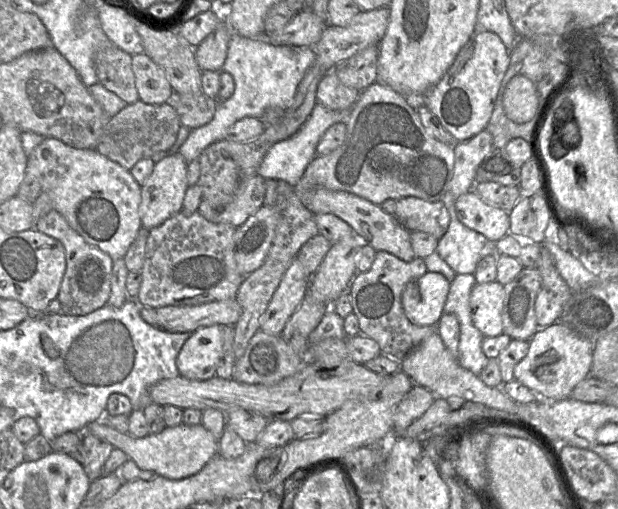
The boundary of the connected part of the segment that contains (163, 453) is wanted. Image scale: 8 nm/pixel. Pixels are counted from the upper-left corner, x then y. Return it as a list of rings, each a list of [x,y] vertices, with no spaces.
[[[105,419],[89,423],[84,432],[110,443],[114,448],[122,450],[129,459],[144,470],[150,470],[158,476],[171,480],[181,480],[198,473],[213,457],[218,454],[218,440],[201,423],[175,427],[166,427],[158,434],[149,434],[136,438],[129,433],[121,433],[110,426]]]

